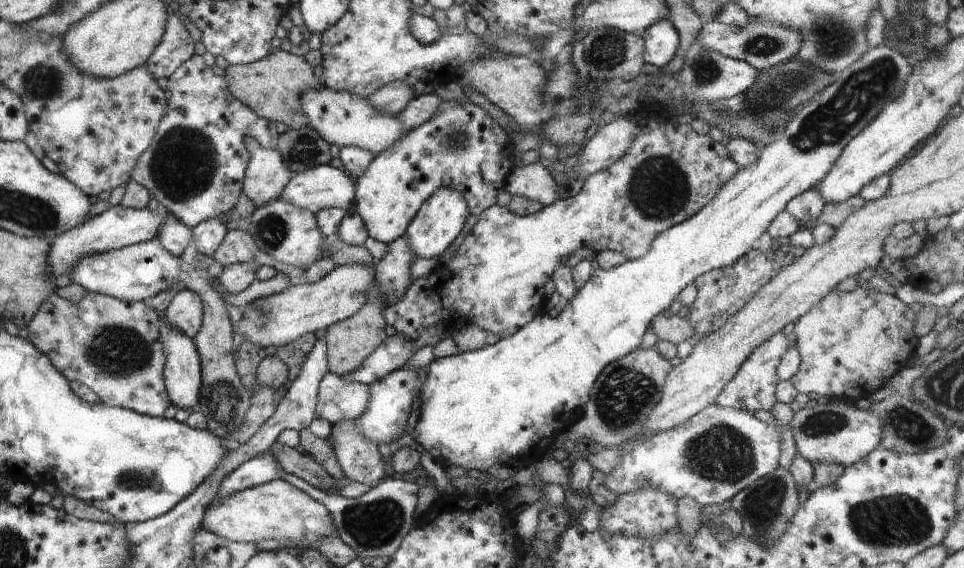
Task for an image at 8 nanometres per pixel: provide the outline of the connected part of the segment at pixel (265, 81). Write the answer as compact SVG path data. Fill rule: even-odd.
M274 50L265 58L246 65L230 65L225 71L228 91L244 106L253 110L260 118L269 121L282 122L288 129L302 128L309 124L302 112L301 97L311 89L322 85L313 72L313 67L304 57Z

